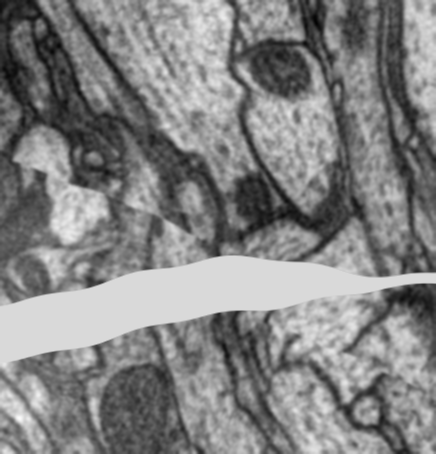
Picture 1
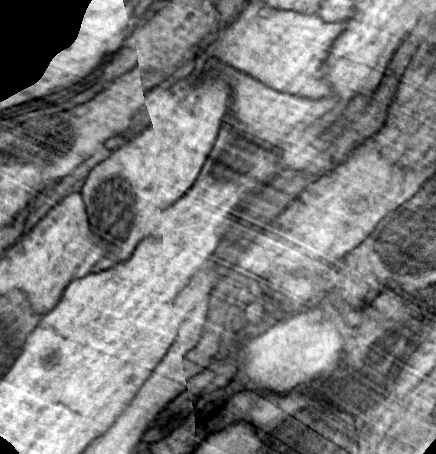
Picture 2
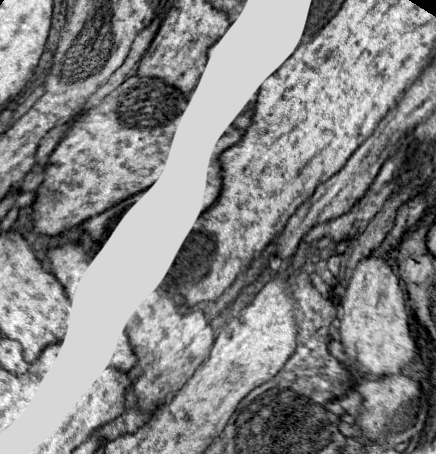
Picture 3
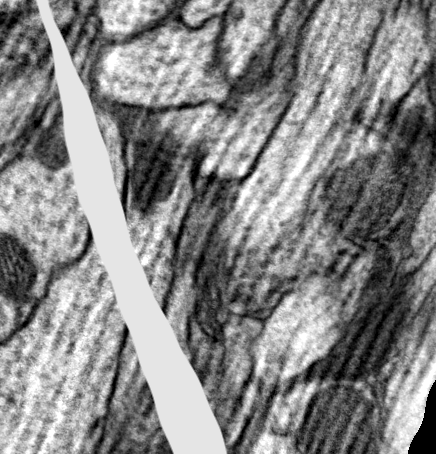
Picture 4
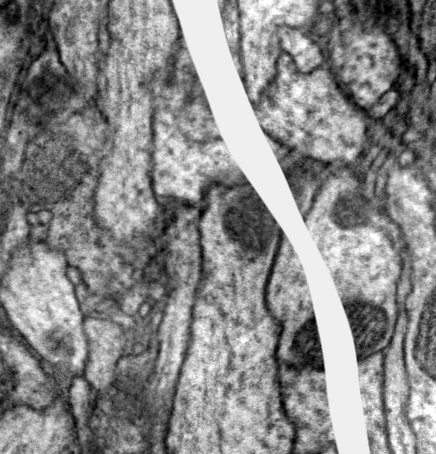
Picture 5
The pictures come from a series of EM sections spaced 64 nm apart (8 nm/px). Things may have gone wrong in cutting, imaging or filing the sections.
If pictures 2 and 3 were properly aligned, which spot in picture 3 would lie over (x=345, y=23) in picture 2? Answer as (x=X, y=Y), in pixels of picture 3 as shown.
(x=29, y=358)

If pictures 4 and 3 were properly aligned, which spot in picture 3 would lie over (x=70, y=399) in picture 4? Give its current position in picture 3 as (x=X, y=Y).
(x=332, y=119)

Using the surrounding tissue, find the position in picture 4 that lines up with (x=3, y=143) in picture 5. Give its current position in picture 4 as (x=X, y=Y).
(x=425, y=193)

